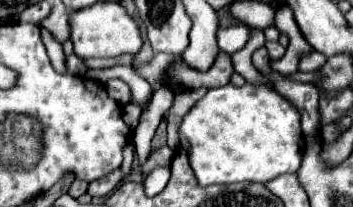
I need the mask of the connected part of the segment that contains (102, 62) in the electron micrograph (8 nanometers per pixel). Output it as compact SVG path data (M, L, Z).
M84 59L84 65L90 69L100 69L114 65L130 65L130 59Z

